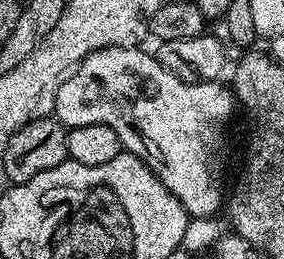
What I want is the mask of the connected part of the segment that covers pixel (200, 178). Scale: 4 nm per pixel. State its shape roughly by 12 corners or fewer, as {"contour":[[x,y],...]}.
{"contour":[[137,48],[88,54],[66,125],[107,124],[181,202],[224,204],[229,87]]}

